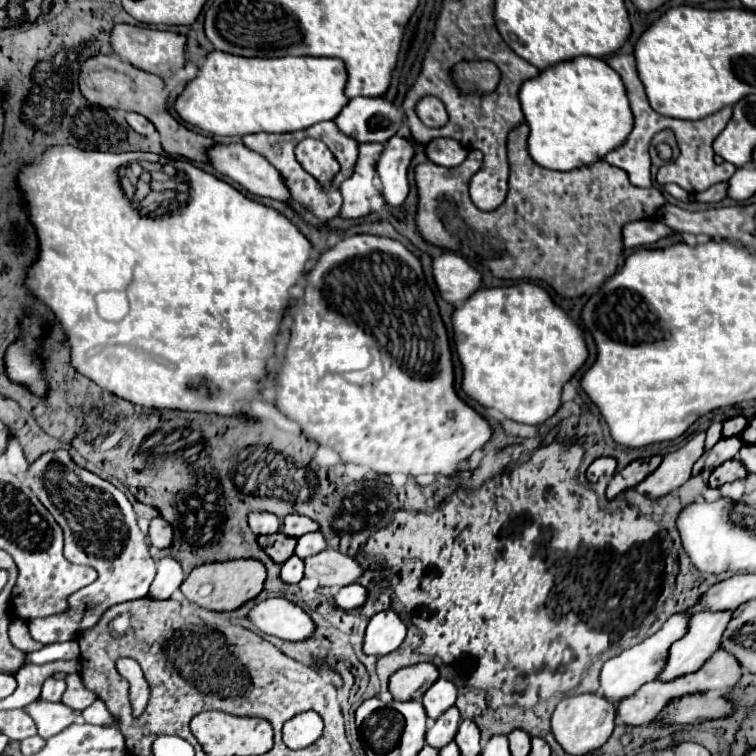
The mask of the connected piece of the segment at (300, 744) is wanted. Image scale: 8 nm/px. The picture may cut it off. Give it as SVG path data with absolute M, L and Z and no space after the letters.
M304 711L283 725L283 741L292 749L304 749L322 735L324 723L316 711Z

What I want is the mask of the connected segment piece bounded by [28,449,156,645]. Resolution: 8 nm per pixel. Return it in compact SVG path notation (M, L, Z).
M64 449L44 453L36 463L32 463L32 467L28 471L28 483L30 483L32 491L38 495L38 499L44 503L44 507L54 515L56 523L64 529L64 551L76 551L74 557L78 563L92 565L98 571L98 579L92 585L86 585L86 587L82 587L82 591L76 591L74 595L68 597L70 611L66 611L62 615L46 617L46 619L32 619L32 623L28 623L32 639L36 639L44 645L58 643L58 641L72 641L82 631L94 627L100 621L102 613L106 609L110 609L112 605L122 603L122 601L142 599L148 595L148 587L156 575L156 563L150 557L148 537L140 531L140 527L136 523L134 507L118 487L114 487L110 481L78 467L70 459L68 451L64 451Z

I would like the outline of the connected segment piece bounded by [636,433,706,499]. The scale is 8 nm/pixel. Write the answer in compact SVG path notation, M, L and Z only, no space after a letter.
M696 433L684 447L674 453L668 453L662 459L660 467L636 485L636 491L650 499L660 499L682 487L690 479L692 465L704 453L704 437L704 433Z

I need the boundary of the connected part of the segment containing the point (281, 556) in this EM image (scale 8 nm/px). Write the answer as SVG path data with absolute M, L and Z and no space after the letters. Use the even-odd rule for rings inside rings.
M274 533L274 535L260 535L258 537L260 547L276 561L276 563L284 563L286 559L290 559L294 555L294 547L296 547L296 539L288 537L284 533Z

